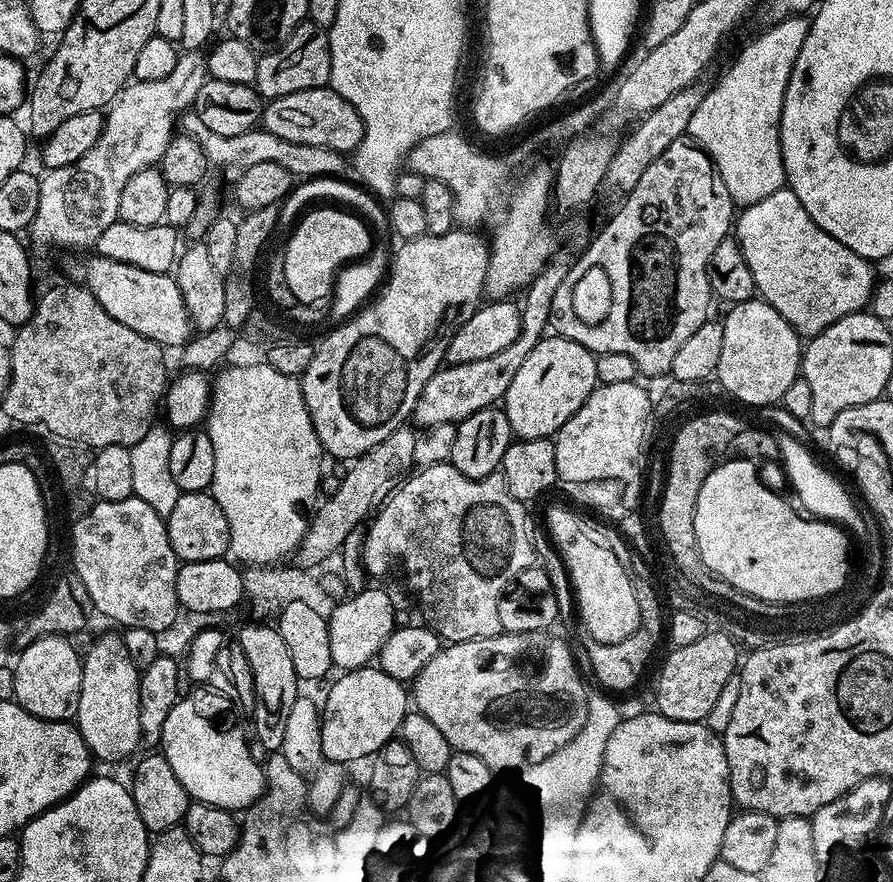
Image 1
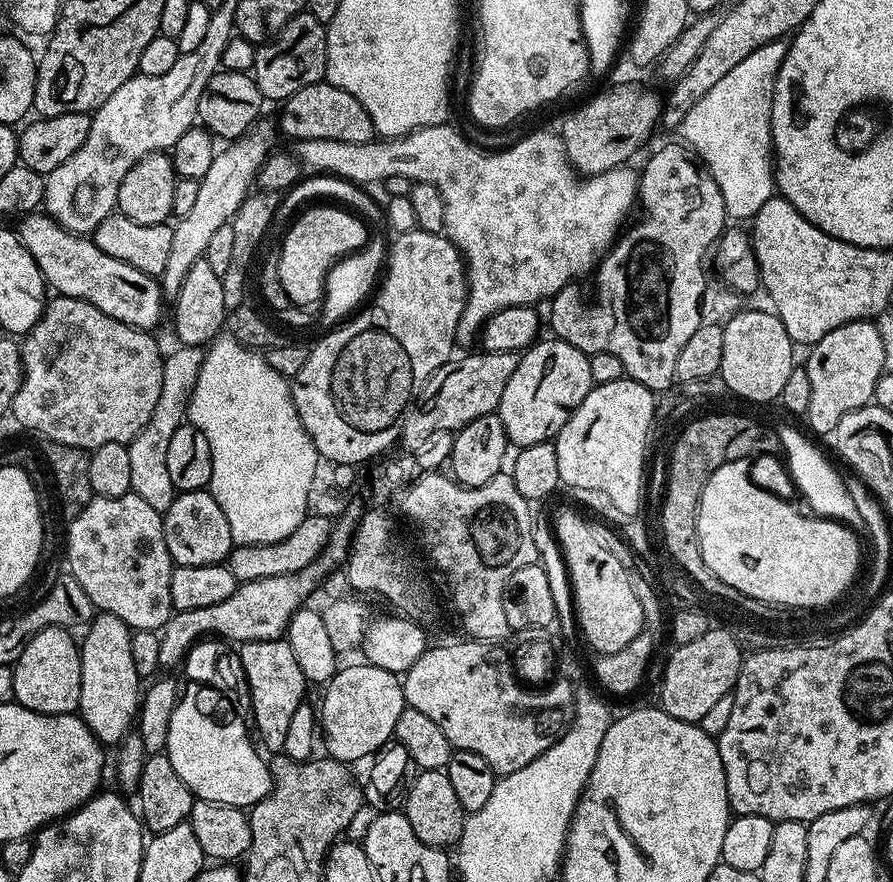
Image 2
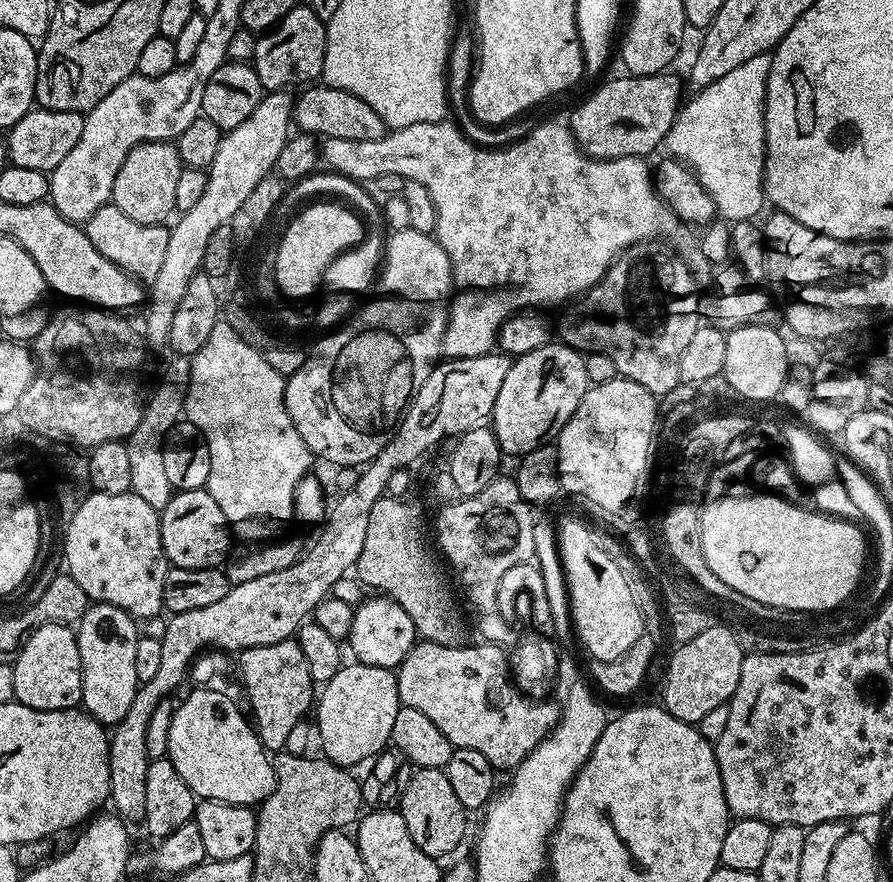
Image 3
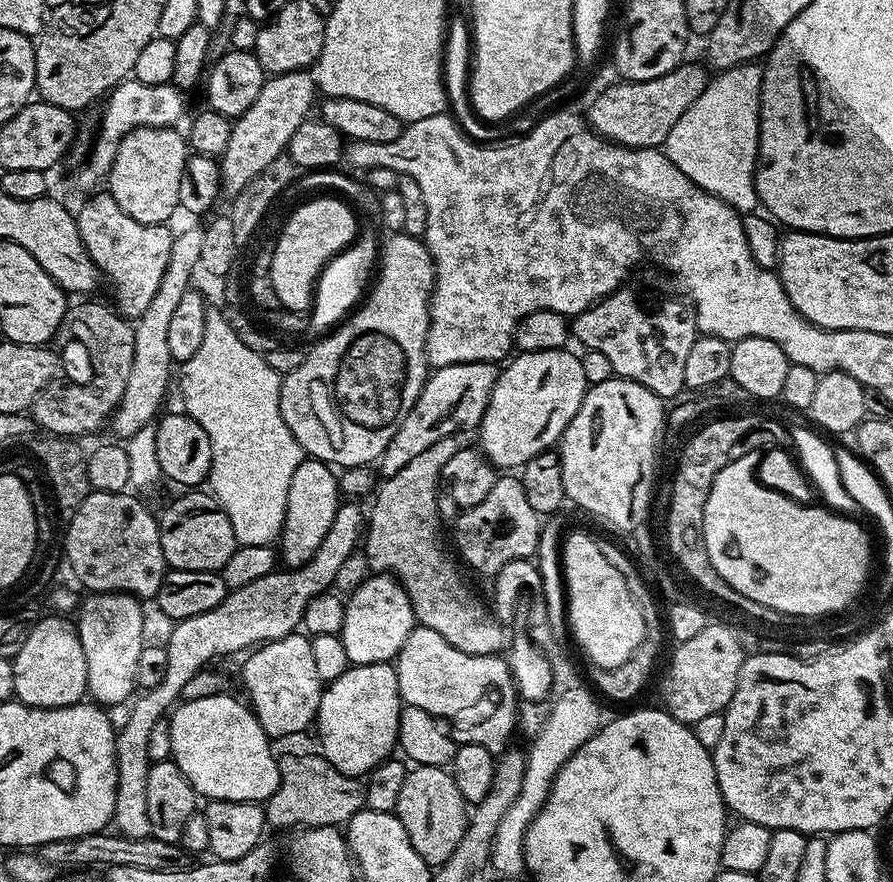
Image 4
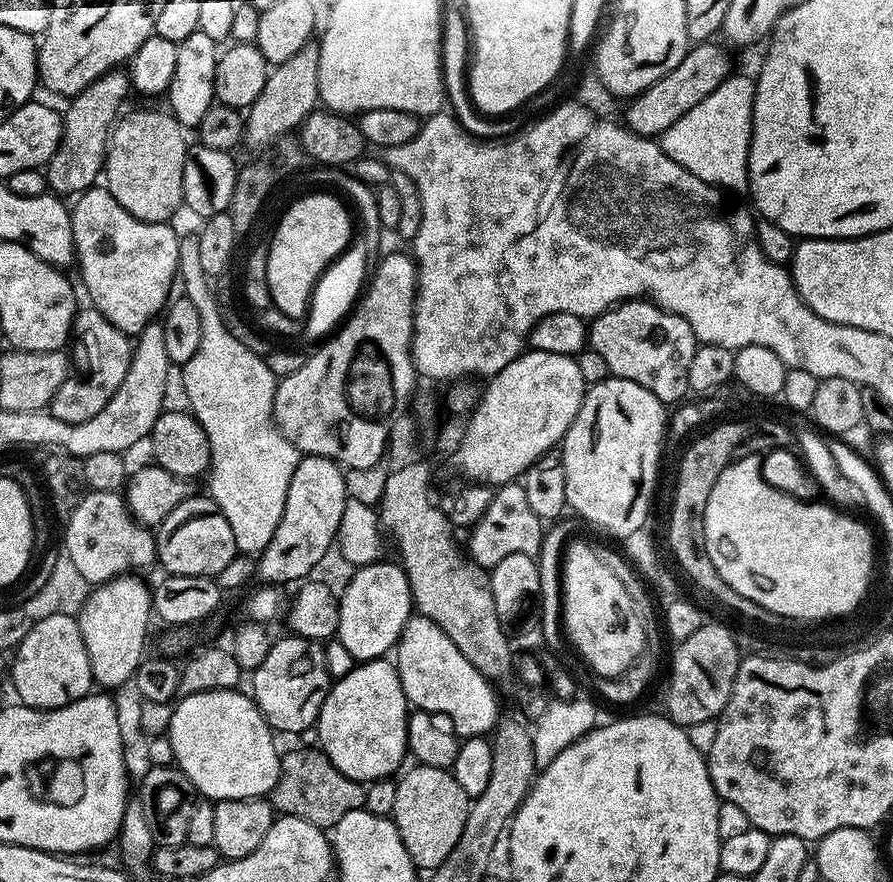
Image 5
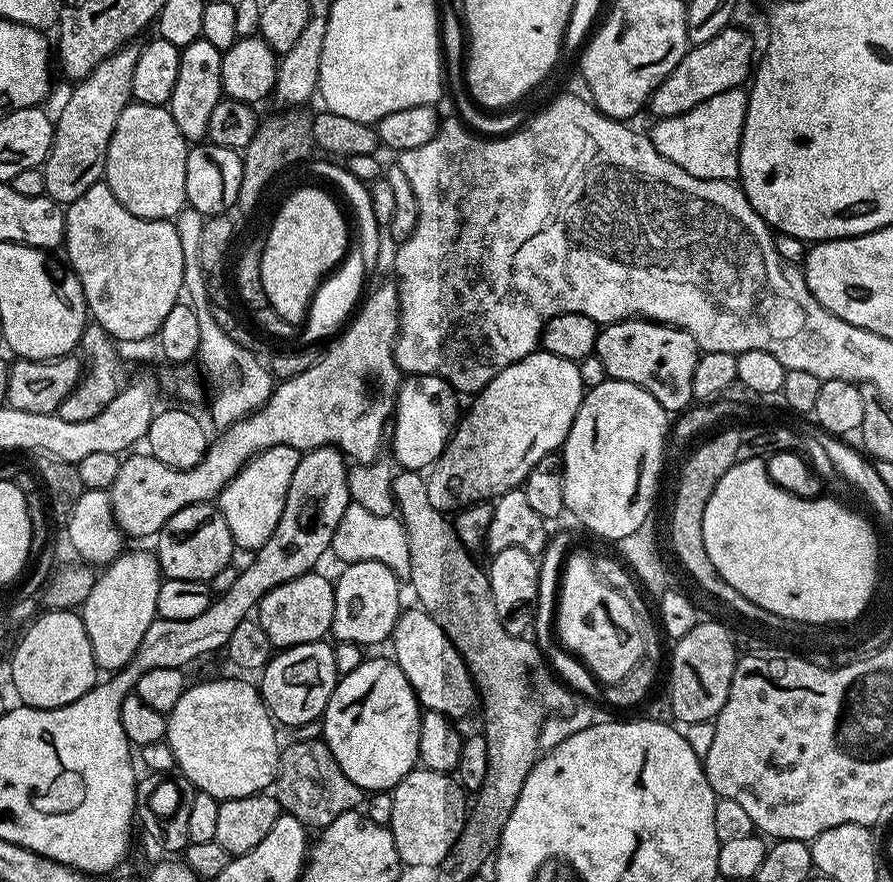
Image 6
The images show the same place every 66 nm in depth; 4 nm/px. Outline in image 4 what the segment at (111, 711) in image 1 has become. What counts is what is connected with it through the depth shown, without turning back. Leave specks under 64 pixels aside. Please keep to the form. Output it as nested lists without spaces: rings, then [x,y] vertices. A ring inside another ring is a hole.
[[[102,592],[85,597],[79,605],[74,623],[82,642],[82,654],[86,654],[87,695],[101,706],[120,704],[137,691],[138,654],[142,654],[146,646],[145,605],[127,592]]]

